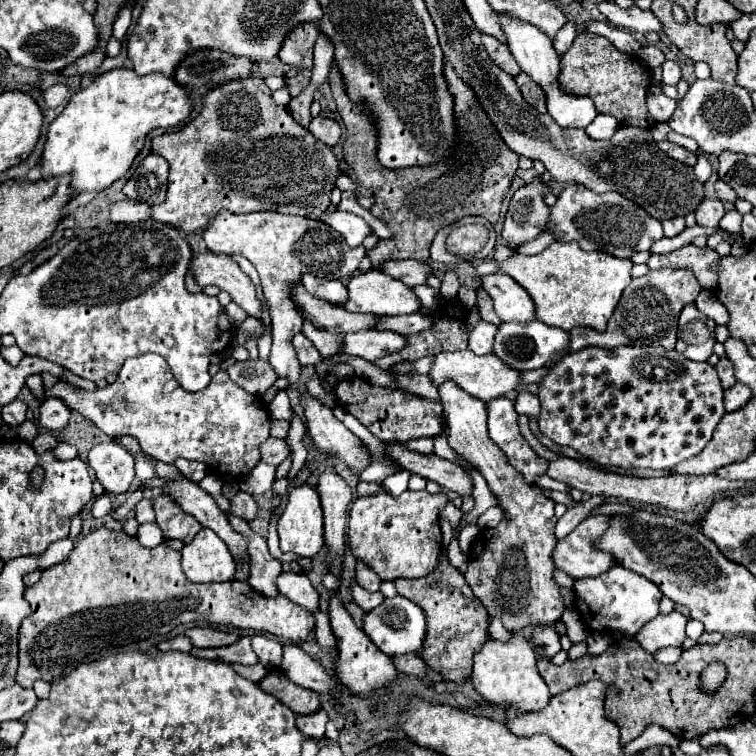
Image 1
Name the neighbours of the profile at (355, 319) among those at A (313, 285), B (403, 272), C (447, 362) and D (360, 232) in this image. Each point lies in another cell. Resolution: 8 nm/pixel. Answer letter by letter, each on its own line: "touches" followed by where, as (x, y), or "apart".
A: touches (320, 298)
B: apart
C: apart
D: apart

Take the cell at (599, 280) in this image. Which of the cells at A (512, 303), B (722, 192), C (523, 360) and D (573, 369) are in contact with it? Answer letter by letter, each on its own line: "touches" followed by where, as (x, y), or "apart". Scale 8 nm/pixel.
A: touches (518, 284)
B: apart
C: touches (552, 325)
D: apart

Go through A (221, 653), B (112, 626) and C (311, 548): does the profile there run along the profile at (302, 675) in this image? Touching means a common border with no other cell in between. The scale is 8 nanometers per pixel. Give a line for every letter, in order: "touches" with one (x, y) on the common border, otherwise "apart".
A: apart
B: touches (291, 642)
C: apart

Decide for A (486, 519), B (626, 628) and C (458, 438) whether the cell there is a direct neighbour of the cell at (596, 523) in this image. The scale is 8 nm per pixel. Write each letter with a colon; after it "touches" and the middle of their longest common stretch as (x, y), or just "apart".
A: apart
B: touches (597, 576)
C: touches (551, 554)

